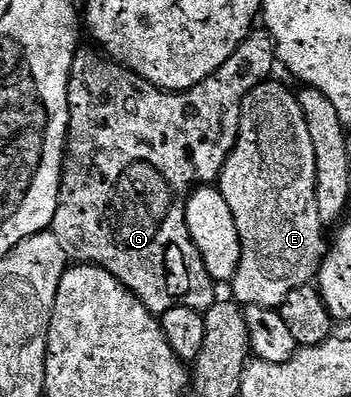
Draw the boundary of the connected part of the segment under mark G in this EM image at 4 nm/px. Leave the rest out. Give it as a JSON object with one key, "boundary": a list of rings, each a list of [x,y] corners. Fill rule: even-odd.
{"boundary":[[[250,33],[249,37],[243,40],[241,47],[229,57],[227,64],[220,66],[211,76],[207,76],[207,80],[195,84],[195,88],[190,90],[178,90],[176,92],[160,90],[155,84],[143,80],[138,74],[131,72],[126,66],[120,66],[118,62],[110,60],[101,52],[96,52],[97,54],[78,52],[73,61],[71,76],[69,77],[69,136],[65,143],[65,161],[61,171],[61,191],[59,192],[57,211],[51,229],[55,236],[59,236],[59,244],[63,244],[66,259],[77,264],[98,266],[107,272],[111,272],[111,276],[115,276],[115,280],[123,283],[154,316],[159,316],[176,306],[186,306],[204,312],[212,308],[214,302],[218,301],[219,294],[213,291],[215,289],[213,277],[207,272],[207,268],[203,264],[203,256],[199,256],[199,252],[189,235],[185,209],[189,203],[189,196],[195,188],[208,186],[220,179],[225,161],[227,161],[230,152],[233,151],[237,143],[243,100],[257,85],[266,81],[272,75],[269,73],[272,72],[273,66],[275,67],[277,49],[273,47],[273,39],[269,37],[268,33],[257,33]]]}

